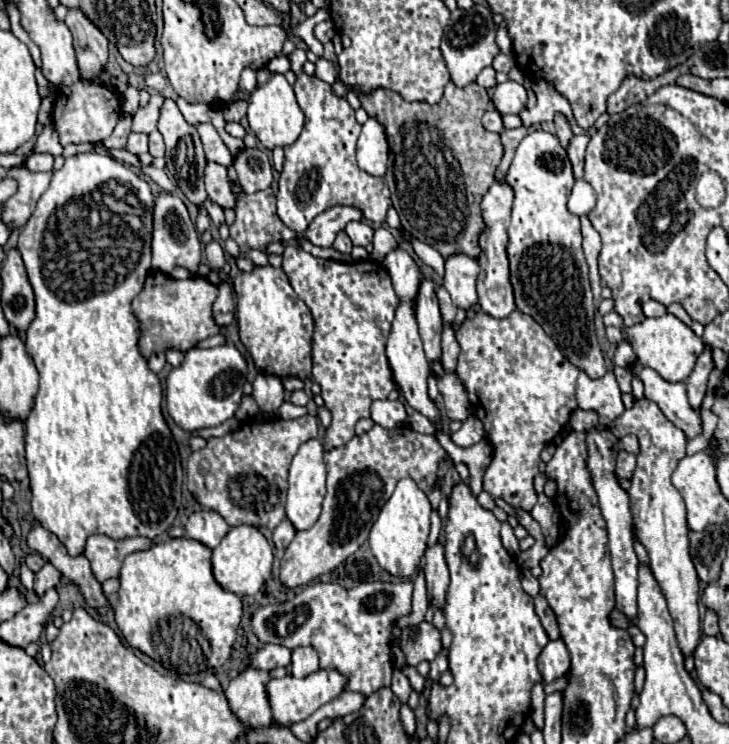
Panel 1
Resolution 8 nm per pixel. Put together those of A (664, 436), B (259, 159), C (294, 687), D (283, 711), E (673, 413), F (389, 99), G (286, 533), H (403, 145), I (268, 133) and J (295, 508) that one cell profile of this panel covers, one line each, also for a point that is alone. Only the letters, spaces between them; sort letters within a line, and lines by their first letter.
A
B
C D
E
F H
G
I
J

